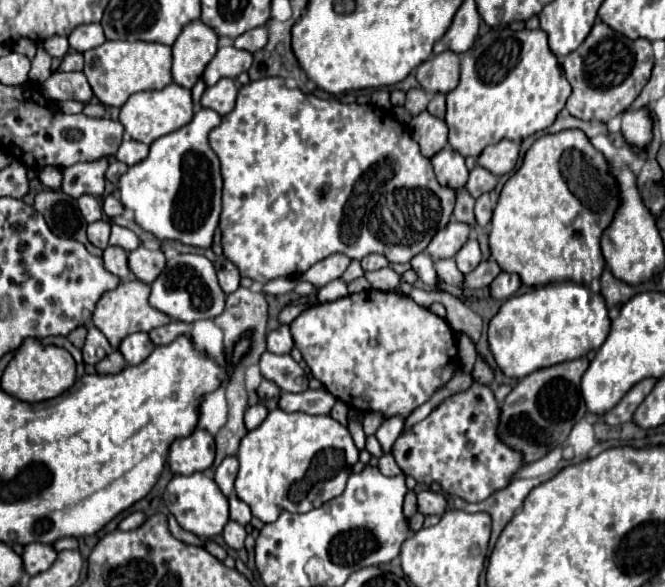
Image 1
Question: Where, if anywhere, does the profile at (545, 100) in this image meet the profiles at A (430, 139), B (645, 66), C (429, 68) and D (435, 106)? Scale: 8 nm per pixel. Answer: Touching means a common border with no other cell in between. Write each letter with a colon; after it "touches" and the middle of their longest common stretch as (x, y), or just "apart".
A: touches (447, 130)
B: touches (568, 82)
C: touches (459, 75)
D: touches (445, 106)

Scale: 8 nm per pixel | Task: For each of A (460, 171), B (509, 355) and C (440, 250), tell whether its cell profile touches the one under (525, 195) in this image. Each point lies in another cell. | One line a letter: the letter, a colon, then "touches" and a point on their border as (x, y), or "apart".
A: apart
B: touches (563, 281)
C: apart

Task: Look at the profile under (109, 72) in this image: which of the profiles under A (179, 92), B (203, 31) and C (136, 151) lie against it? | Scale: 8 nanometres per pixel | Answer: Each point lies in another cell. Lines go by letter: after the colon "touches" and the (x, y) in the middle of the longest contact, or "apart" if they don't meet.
A: touches (145, 90)
B: touches (171, 64)
C: apart

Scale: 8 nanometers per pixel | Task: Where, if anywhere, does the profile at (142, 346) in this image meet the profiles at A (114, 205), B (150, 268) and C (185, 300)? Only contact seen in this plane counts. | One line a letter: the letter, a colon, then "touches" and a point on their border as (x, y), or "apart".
A: apart
B: apart
C: apart

